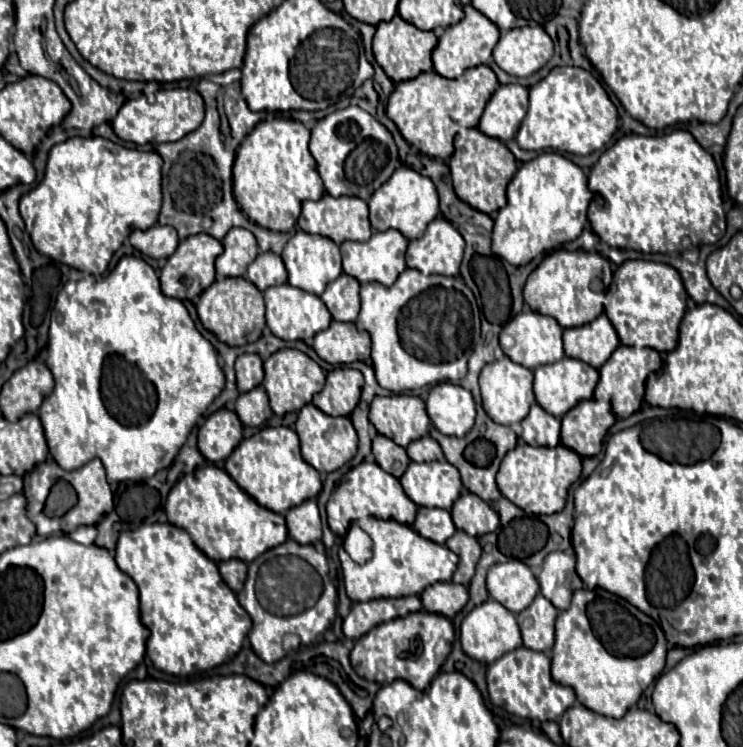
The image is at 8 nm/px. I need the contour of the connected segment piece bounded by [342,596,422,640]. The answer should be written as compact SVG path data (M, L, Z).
M404 596L404 598L378 598L368 602L354 602L350 614L344 620L344 634L346 638L360 638L370 628L406 616L410 612L422 610L422 602L418 596Z

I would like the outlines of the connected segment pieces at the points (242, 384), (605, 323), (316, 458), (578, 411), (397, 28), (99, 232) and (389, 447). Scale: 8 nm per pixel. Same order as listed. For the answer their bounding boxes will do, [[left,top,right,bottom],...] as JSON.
[[236,354,264,392],[564,314,620,368],[296,404,358,472],[560,400,616,456],[374,14,438,82],[20,136,162,274],[372,434,410,478]]

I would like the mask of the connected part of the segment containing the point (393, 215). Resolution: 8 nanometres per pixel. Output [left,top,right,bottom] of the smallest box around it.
[370,166,438,240]

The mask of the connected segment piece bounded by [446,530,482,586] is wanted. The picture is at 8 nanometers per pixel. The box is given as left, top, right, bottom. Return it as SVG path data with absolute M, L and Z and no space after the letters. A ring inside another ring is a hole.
M456 530L456 534L446 542L446 546L458 554L460 558L460 564L458 564L458 570L454 574L454 582L462 584L462 586L468 586L472 576L474 576L474 568L480 560L480 554L482 554L482 548L478 544L476 538L468 536L466 532L462 530Z

